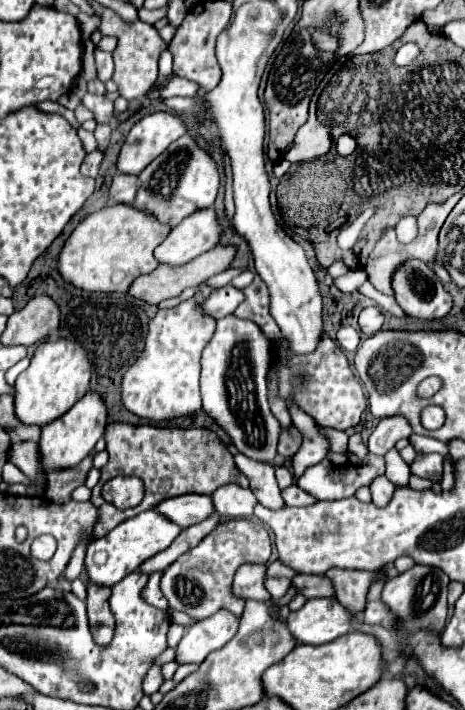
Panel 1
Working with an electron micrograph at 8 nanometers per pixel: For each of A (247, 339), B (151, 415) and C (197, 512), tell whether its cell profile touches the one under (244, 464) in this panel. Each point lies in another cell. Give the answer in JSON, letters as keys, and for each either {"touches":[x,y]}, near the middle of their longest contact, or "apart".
{"A":{"touches":[255,459]},"B":"apart","C":"apart"}

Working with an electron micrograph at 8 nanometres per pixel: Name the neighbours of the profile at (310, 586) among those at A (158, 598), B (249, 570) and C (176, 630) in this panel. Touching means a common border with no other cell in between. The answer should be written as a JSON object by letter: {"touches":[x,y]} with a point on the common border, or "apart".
{"A":"apart","B":"apart","C":"apart"}

